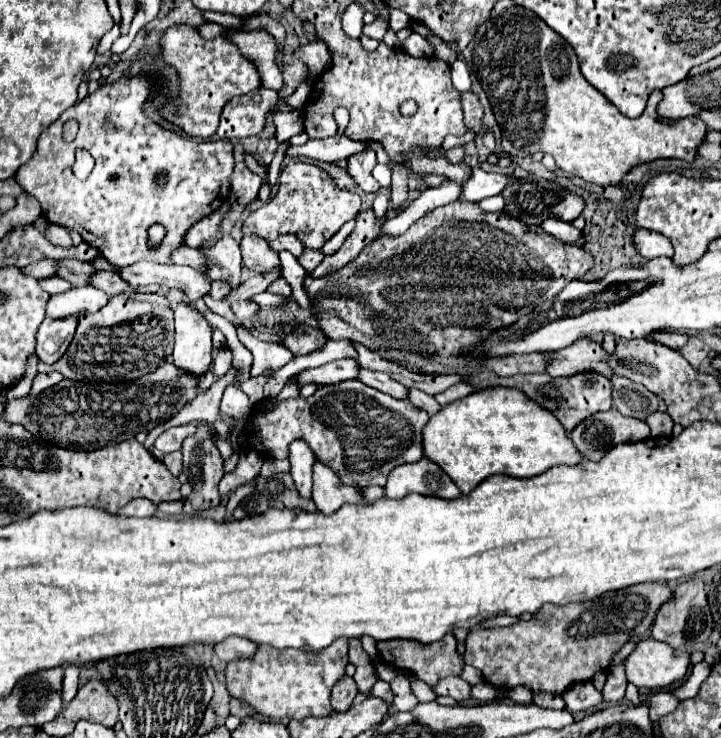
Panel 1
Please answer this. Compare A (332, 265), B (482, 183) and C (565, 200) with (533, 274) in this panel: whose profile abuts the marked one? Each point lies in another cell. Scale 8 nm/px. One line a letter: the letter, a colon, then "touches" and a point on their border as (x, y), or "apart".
A: touches (344, 265)
B: touches (467, 201)
C: touches (519, 220)

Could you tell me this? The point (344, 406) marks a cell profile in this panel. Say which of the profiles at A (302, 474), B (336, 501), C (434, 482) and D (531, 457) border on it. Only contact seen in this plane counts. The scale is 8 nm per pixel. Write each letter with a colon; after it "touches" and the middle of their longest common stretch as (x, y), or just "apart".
A: touches (305, 441)
B: touches (337, 474)
C: touches (400, 465)
D: touches (421, 436)

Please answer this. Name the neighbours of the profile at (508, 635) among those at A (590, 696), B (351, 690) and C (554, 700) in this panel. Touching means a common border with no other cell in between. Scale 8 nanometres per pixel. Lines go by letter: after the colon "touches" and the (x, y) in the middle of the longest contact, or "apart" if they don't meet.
A: touches (575, 683)
B: apart
C: touches (548, 692)

